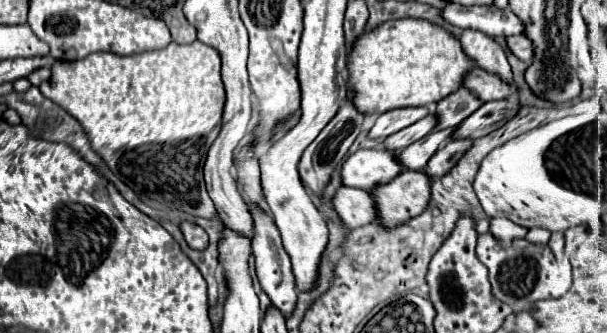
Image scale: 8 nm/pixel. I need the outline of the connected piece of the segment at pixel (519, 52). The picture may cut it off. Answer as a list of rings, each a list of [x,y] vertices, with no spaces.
[[[526,35],[508,37],[508,47],[512,49],[512,53],[514,53],[518,59],[522,59],[522,61],[526,61],[526,63],[530,63],[530,61],[534,59],[534,43],[532,43],[532,39],[528,39]]]

